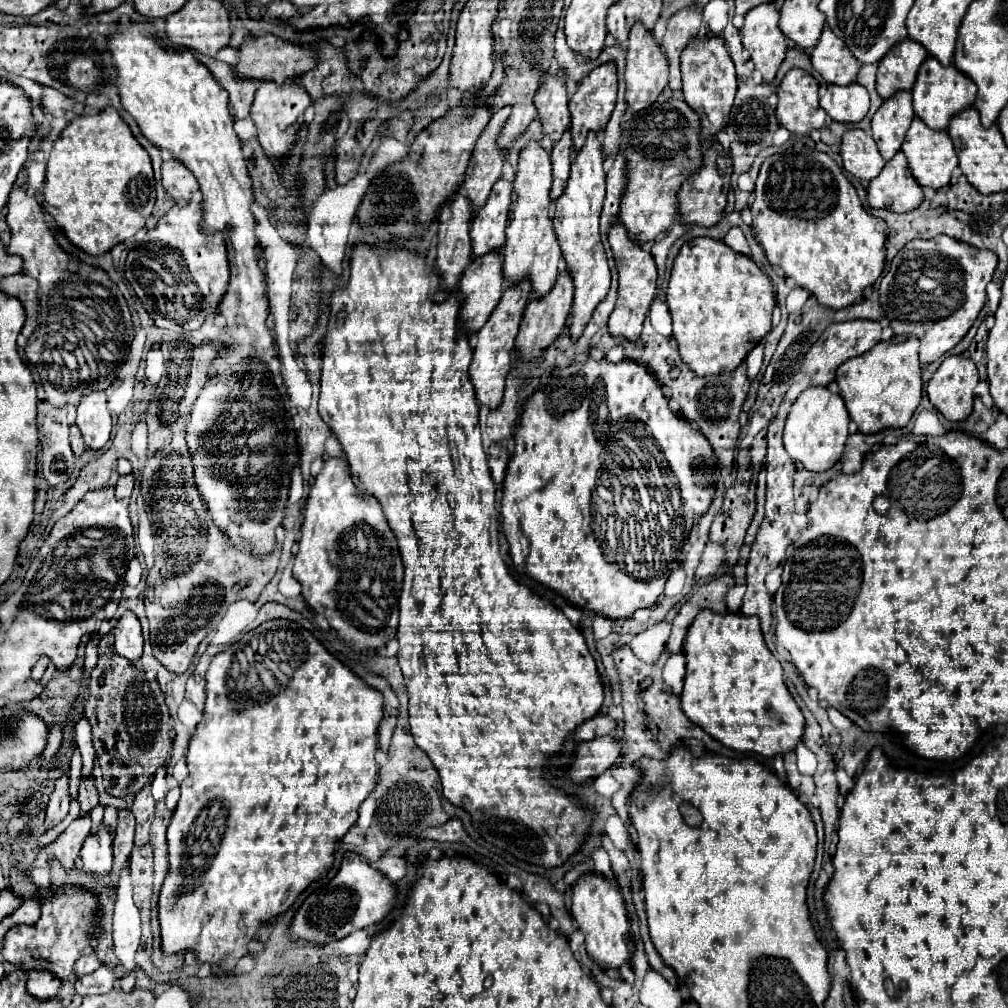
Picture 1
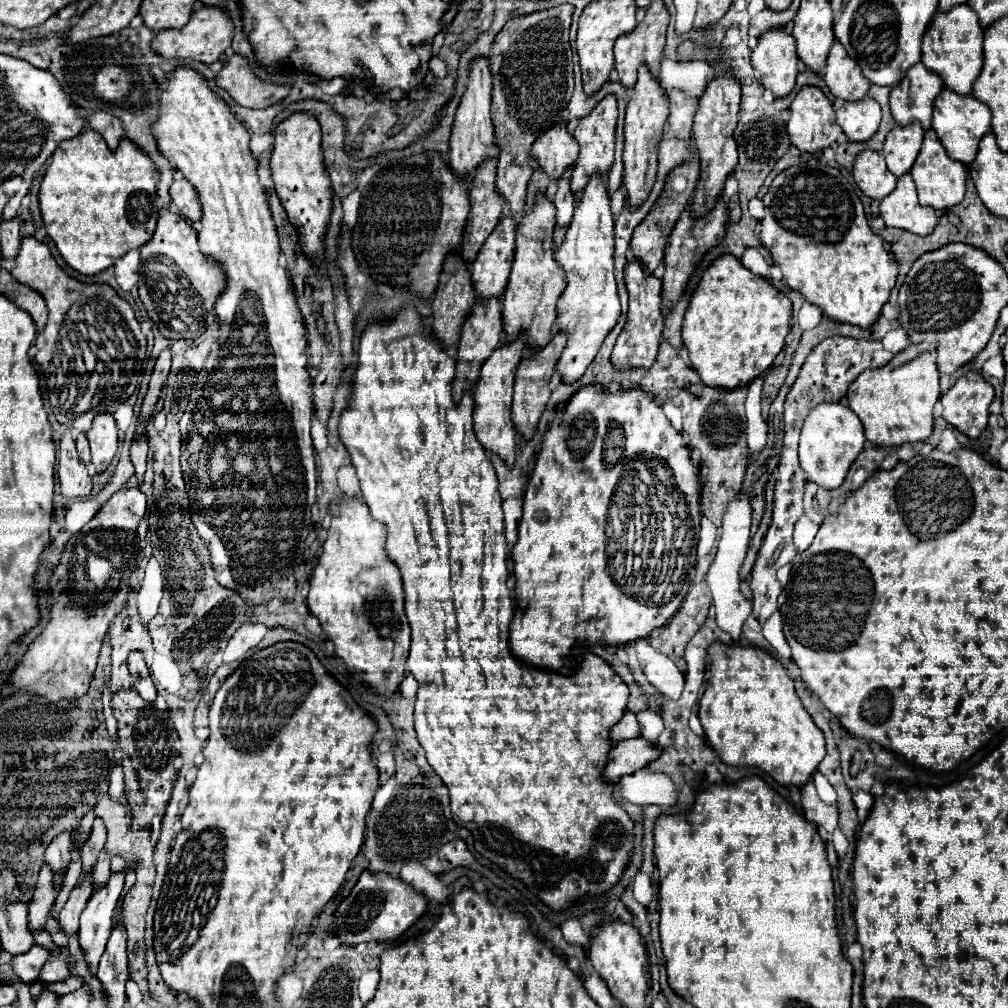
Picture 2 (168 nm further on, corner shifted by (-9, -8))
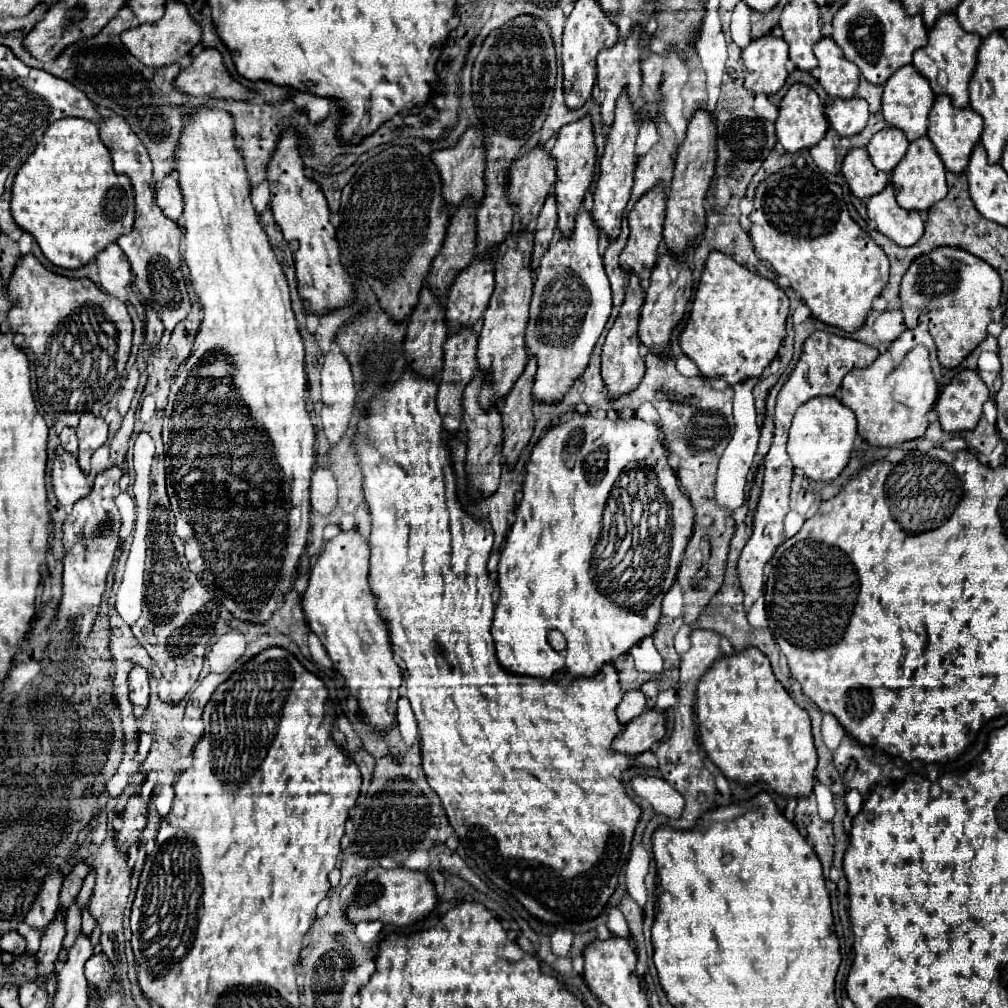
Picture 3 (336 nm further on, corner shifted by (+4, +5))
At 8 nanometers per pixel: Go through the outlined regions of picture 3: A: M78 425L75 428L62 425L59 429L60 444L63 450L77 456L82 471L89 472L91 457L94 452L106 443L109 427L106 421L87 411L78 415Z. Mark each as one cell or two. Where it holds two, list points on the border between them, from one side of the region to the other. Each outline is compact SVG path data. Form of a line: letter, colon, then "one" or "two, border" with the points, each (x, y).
A: two, border (75, 427), (78, 443), (77, 455)

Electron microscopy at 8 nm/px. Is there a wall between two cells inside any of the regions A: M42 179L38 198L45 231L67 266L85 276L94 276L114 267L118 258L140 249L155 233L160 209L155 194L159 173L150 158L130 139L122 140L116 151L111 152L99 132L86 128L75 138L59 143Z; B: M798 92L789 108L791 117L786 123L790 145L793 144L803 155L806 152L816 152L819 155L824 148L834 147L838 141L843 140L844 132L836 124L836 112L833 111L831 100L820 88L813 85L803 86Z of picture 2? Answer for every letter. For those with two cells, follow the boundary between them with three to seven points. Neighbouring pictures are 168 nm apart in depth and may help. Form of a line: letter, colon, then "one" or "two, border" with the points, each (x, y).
A: one
B: one

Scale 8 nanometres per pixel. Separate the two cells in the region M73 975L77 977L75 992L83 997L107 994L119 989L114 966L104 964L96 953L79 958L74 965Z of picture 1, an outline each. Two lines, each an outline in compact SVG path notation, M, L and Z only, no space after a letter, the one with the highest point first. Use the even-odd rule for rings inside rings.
M96 953L88 956L82 956L82 958L79 958L74 965L73 975L76 975L76 977L85 976L85 974L94 972L94 970L103 965L104 962L98 958Z
M104 964L85 976L77 977L75 992L83 997L88 995L107 994L119 989L114 966Z

